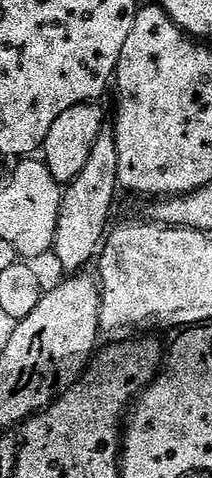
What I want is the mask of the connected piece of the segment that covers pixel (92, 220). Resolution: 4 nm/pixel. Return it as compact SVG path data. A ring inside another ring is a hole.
M106 123L103 124L100 135L92 146L88 163L84 163L84 171L80 171L80 175L76 175L76 179L65 186L62 194L52 257L67 269L65 271L67 274L74 275L85 270L82 268L97 258L104 244L108 226L111 224L110 208L114 205L114 196L120 193L119 167L120 159L116 151L114 126Z

